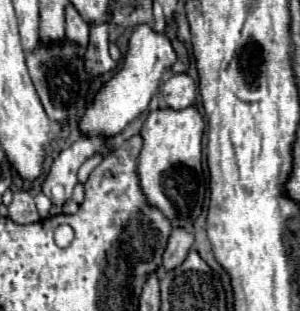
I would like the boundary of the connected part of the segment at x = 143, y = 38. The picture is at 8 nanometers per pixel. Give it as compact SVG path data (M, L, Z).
M147 24L137 26L131 34L123 68L97 92L93 106L85 112L81 120L81 132L103 134L103 136L119 134L133 118L137 118L141 112L147 110L151 96L161 86L163 72L167 72L173 66L173 62L175 62L175 52L169 38L153 32L153 28Z

